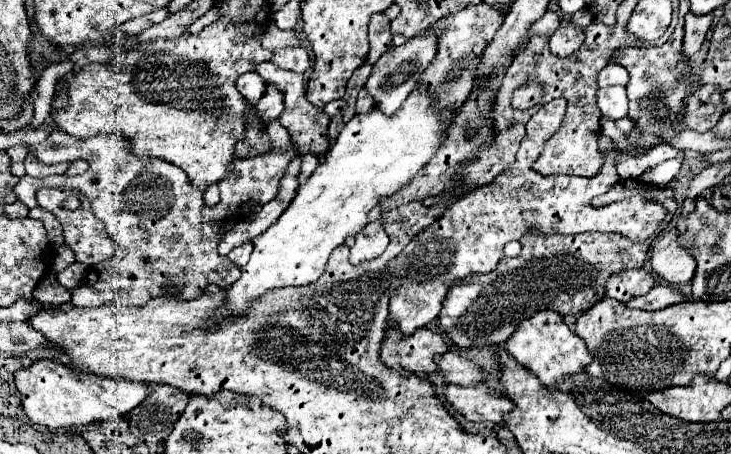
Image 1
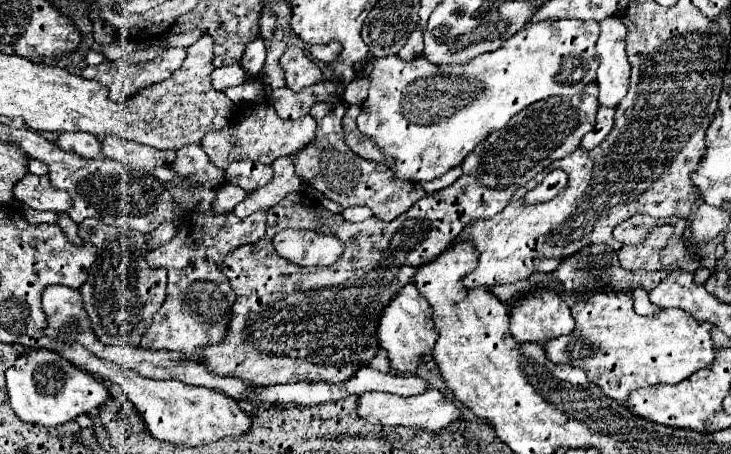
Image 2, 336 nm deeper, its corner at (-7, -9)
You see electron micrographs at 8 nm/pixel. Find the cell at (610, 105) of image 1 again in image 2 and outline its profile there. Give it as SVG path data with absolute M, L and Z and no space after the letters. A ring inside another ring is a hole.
M610 16L600 22L600 38L596 44L600 56L600 68L596 78L600 86L600 106L616 108L628 92L630 64L624 52L624 38L626 30L618 18Z

